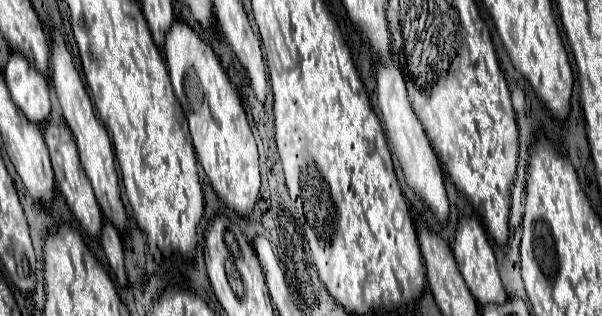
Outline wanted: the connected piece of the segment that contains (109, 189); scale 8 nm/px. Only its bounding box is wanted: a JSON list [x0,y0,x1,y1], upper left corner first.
[52,33,126,231]

